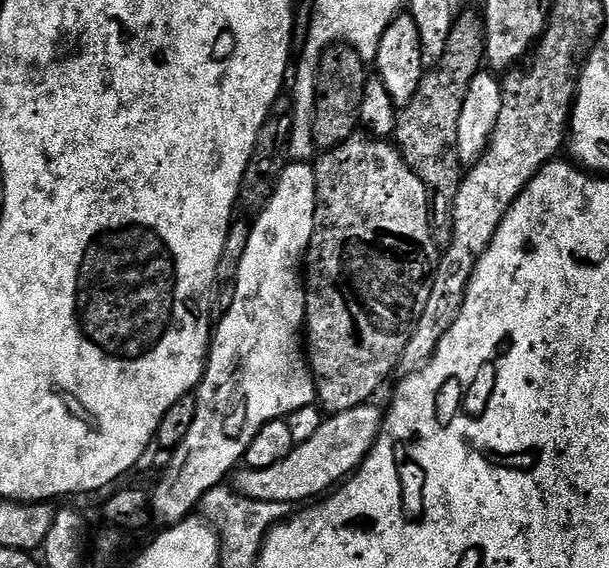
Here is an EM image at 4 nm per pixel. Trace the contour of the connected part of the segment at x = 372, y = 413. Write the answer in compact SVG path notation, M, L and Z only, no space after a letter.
M373 402L362 403L356 409L340 411L323 418L320 429L316 429L308 441L295 445L292 453L284 457L284 461L276 461L276 465L268 465L268 469L235 470L232 475L233 489L256 501L287 505L302 505L315 497L325 496L331 488L353 475L365 461L367 453L374 448L374 442L382 432L384 418L383 408L374 406Z

